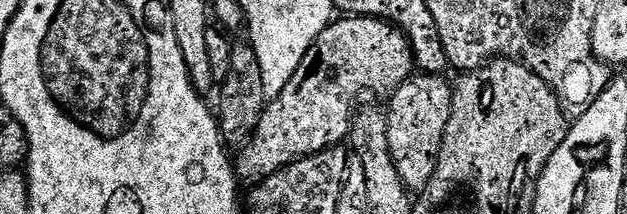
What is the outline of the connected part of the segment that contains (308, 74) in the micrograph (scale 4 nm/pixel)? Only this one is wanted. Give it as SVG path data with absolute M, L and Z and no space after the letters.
M340 19L316 37L312 49L304 53L300 69L292 73L292 81L267 102L260 125L237 152L238 159L236 155L232 166L243 184L257 185L304 157L345 144L359 106L358 98L365 91L389 96L415 74L414 51L399 27L384 19Z

